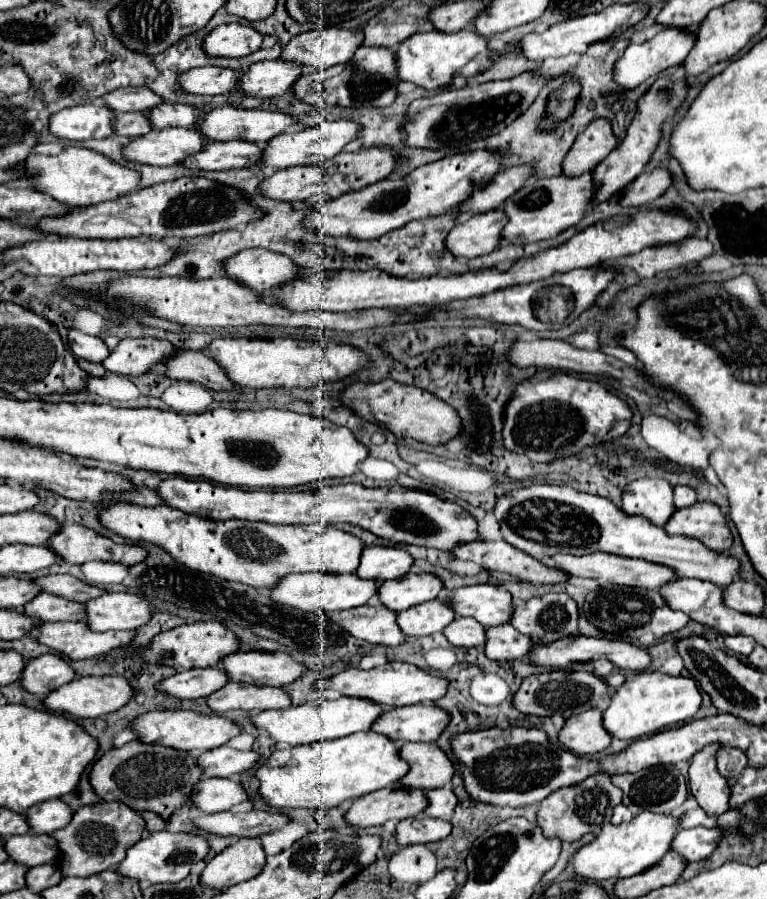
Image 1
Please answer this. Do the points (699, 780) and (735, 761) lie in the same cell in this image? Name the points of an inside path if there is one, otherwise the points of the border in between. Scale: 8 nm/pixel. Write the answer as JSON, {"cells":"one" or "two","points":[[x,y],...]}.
{"cells":"two","points":[[719,746],[718,750],[716,750],[715,755],[716,768],[718,769],[718,772],[722,774],[722,776],[724,776],[725,779],[730,781]]}

